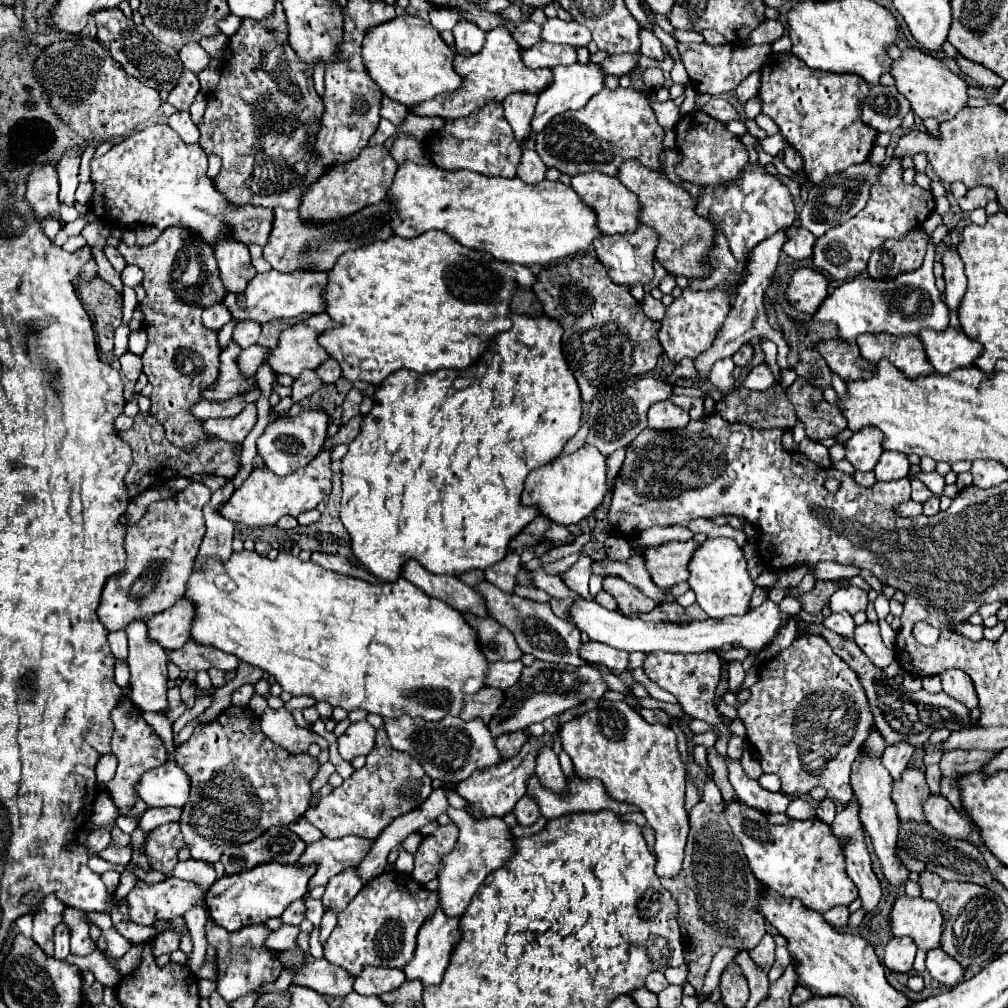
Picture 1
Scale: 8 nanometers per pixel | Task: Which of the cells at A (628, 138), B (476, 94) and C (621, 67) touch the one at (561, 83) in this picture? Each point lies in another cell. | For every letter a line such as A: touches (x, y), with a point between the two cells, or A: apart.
A: touches (563, 113)
B: touches (549, 83)
C: touches (602, 69)

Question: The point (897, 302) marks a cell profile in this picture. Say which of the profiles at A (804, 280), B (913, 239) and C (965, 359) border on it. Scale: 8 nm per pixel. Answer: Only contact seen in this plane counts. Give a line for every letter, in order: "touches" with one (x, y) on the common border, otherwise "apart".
A: touches (820, 304)
B: touches (905, 271)
C: touches (933, 329)

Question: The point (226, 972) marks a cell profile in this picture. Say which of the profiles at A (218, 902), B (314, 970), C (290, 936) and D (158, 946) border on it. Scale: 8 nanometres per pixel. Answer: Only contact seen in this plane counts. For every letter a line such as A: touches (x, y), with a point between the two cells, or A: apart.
A: touches (233, 931)
B: touches (279, 962)
C: touches (267, 946)
D: apart

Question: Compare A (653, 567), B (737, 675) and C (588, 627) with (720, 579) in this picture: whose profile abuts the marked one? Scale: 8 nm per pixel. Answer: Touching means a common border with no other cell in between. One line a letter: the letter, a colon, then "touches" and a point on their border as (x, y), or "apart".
A: touches (688, 562)
B: apart
C: touches (728, 616)

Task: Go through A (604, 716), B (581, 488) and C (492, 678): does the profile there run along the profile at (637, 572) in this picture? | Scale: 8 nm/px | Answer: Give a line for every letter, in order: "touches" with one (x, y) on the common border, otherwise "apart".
A: apart
B: apart
C: apart

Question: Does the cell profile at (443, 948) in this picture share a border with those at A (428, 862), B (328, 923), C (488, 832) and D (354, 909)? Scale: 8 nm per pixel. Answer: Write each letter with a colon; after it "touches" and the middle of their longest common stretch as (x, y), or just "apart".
A: apart
B: apart
C: touches (445, 915)
D: touches (416, 936)

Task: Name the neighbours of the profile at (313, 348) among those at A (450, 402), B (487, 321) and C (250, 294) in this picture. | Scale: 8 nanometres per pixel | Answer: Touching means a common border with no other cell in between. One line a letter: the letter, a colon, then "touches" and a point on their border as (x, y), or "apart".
A: apart
B: touches (323, 331)
C: touches (315, 313)

